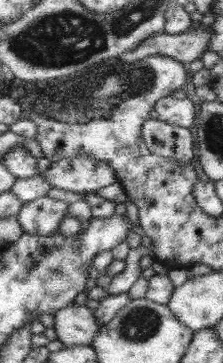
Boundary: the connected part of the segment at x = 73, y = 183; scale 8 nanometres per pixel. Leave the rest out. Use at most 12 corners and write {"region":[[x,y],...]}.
{"region":[[52,160],[42,173],[52,187],[95,193],[118,182],[107,163]]}

